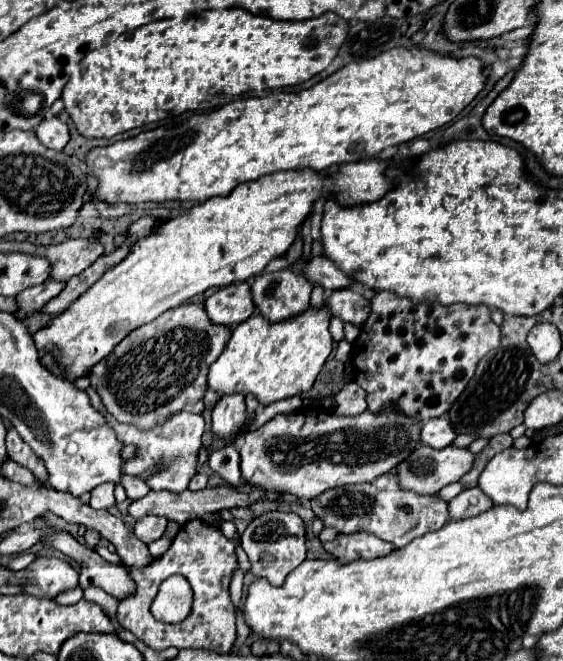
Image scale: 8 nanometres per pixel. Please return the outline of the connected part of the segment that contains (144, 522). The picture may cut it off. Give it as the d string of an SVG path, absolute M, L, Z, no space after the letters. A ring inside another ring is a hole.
M144 517L134 525L134 535L148 545L164 535L166 523L168 521L164 517Z

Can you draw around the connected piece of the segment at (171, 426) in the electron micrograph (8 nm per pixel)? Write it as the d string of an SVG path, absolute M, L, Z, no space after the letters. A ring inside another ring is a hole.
M89 386L86 390L92 406L100 411L108 423L112 423L112 429L116 431L116 435L126 443L126 445L134 445L138 449L136 457L126 461L122 465L122 471L128 475L140 475L140 471L146 471L148 467L152 467L154 463L162 461L162 469L158 473L154 473L146 483L150 485L152 491L170 491L170 493L180 493L184 489L188 489L188 481L192 479L192 475L196 473L196 461L198 461L198 451L202 447L202 433L204 433L204 417L202 415L194 415L188 411L180 411L176 415L172 415L168 421L164 421L162 425L156 425L154 431L140 431L134 425L122 425L118 423L112 415L110 415L102 404L100 396Z

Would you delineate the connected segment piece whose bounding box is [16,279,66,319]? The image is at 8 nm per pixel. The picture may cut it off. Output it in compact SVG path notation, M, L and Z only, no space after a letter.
M46 279L46 281L40 283L40 285L34 285L34 287L24 289L24 291L16 297L18 307L20 307L20 311L16 313L16 317L20 319L20 317L26 317L26 315L32 315L32 313L40 311L42 305L48 303L50 299L58 297L64 287L66 287L66 283L60 283L60 281L56 281L56 279Z

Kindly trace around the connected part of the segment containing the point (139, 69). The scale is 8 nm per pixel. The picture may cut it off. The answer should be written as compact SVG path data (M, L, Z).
M224 9L220 13L204 13L204 15L196 17L196 19L154 21L154 23L148 23L144 27L138 27L136 31L132 31L128 35L118 37L114 43L110 43L110 45L106 45L106 47L102 47L98 51L90 51L80 63L82 77L70 77L70 81L64 87L62 101L66 105L68 115L72 117L74 125L76 125L76 129L84 137L106 137L106 139L110 139L110 137L114 137L118 133L142 127L146 123L162 121L162 119L166 119L170 115L180 115L180 113L186 113L186 111L216 111L224 103L234 101L236 97L240 97L242 93L248 93L248 91L268 91L268 89L276 89L276 87L290 87L290 85L304 83L310 77L324 71L332 63L332 59L338 55L342 43L346 41L346 37L348 37L348 21L340 19L334 13L324 13L322 17L308 19L308 21L276 21L276 19L270 19L266 15L254 15L254 13L244 11L244 9Z

